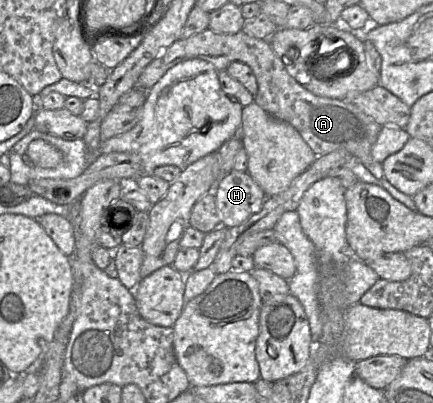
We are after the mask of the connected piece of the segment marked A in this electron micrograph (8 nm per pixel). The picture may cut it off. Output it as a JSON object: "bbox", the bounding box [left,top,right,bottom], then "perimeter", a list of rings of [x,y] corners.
{"bbox":[137,28,384,180],"perimeter":[[[210,28],[186,39],[179,39],[151,61],[141,73],[137,87],[145,91],[173,66],[184,60],[199,58],[211,63],[217,71],[225,70],[231,62],[247,64],[253,71],[258,91],[254,102],[276,119],[292,125],[316,156],[337,149],[347,150],[378,180],[384,176],[382,163],[374,161],[371,149],[381,126],[348,100],[317,96],[299,84],[286,70],[282,60],[271,48],[268,39],[257,39],[239,31],[236,34],[218,34]]]}

